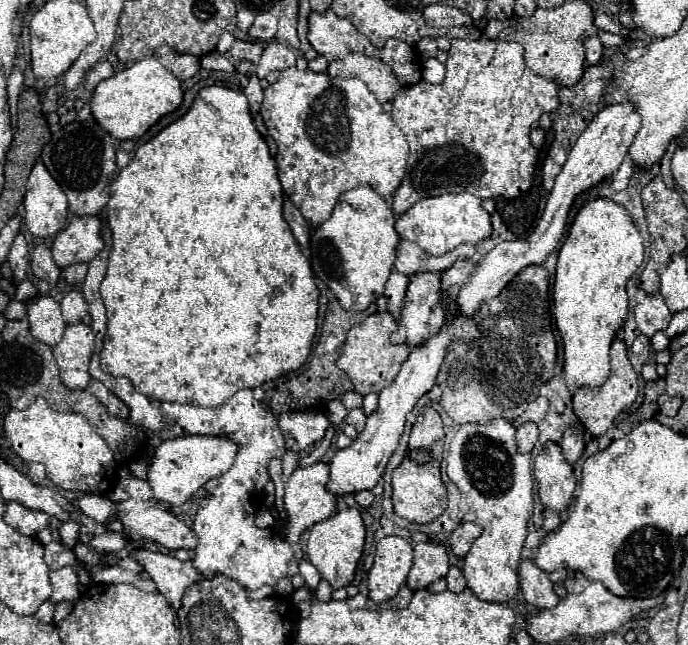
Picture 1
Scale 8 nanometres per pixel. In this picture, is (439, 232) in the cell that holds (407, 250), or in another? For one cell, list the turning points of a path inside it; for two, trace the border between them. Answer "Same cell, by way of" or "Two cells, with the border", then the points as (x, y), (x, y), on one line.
Two cells, with the border (401, 238), (418, 243), (422, 249), (425, 249), (433, 256), (445, 255), (457, 249), (460, 245), (472, 244), (475, 246)

